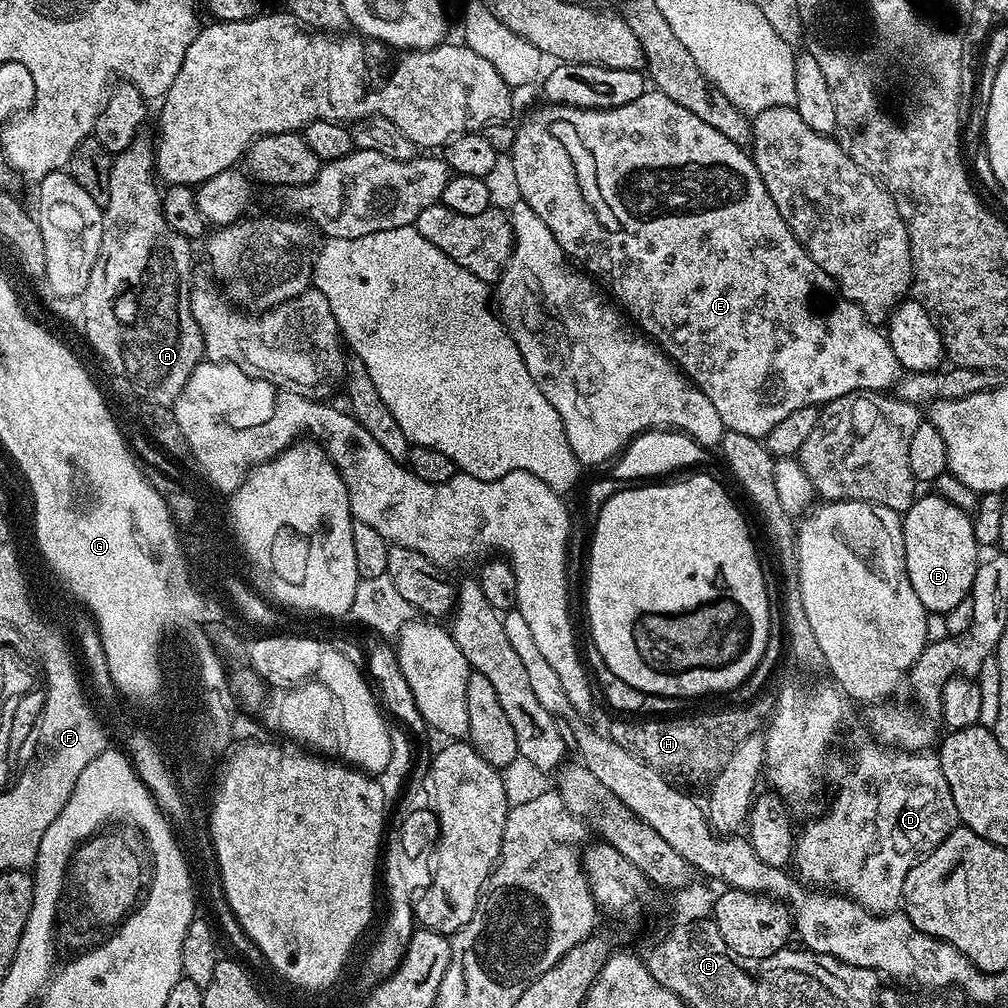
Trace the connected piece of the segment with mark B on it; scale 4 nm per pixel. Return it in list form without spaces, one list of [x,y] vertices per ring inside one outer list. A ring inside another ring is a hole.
[[[937,494],[921,495],[912,501],[908,511],[903,513],[904,545],[906,546],[906,570],[910,578],[910,586],[914,586],[914,594],[918,594],[918,602],[927,612],[946,614],[958,606],[958,602],[969,599],[969,592],[974,582],[978,557],[978,545],[972,529],[972,516],[967,511],[959,509],[950,501]]]

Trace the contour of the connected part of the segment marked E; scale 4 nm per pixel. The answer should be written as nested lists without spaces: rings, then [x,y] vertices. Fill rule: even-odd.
[[[646,90],[634,98],[634,102],[626,102],[626,106],[617,108],[575,108],[549,103],[543,107],[533,116],[519,121],[516,129],[510,159],[512,176],[520,191],[519,199],[546,222],[550,234],[558,238],[558,246],[562,246],[569,261],[575,262],[597,281],[608,283],[607,291],[629,317],[632,315],[637,320],[639,331],[655,341],[676,367],[702,390],[702,394],[714,402],[714,410],[718,410],[720,423],[727,431],[763,438],[782,422],[782,418],[794,414],[794,410],[823,406],[851,392],[884,392],[901,377],[902,369],[898,358],[894,358],[894,350],[890,350],[887,335],[864,317],[857,304],[840,295],[822,266],[810,258],[794,230],[786,226],[786,218],[782,218],[778,206],[774,206],[774,198],[770,198],[770,190],[766,190],[766,182],[762,182],[755,162],[741,145],[730,142],[726,134],[718,134],[714,126],[702,122],[702,118],[690,114],[690,110],[678,106],[678,102],[670,102],[666,94],[655,90]]]

